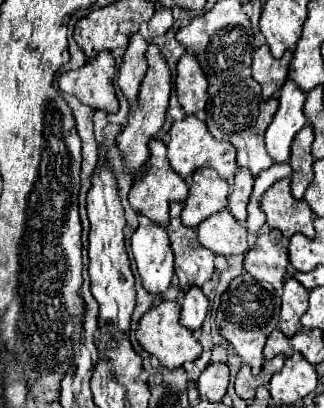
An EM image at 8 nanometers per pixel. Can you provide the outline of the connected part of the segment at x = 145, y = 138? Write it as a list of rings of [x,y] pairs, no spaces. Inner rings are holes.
[[[148,43],[148,49],[146,49],[146,59],[148,59],[148,75],[146,79],[142,81],[142,87],[140,87],[140,97],[138,97],[138,103],[132,105],[134,107],[134,113],[132,117],[128,119],[126,127],[122,129],[120,137],[118,137],[118,147],[126,159],[126,167],[130,171],[138,171],[138,167],[146,161],[146,157],[150,155],[148,153],[148,143],[150,139],[154,139],[158,135],[158,131],[162,129],[164,125],[164,119],[166,119],[166,109],[168,109],[168,101],[170,101],[170,93],[172,93],[172,73],[170,73],[170,67],[168,67],[168,61],[166,57],[162,55],[162,49],[156,45],[156,43]]]

